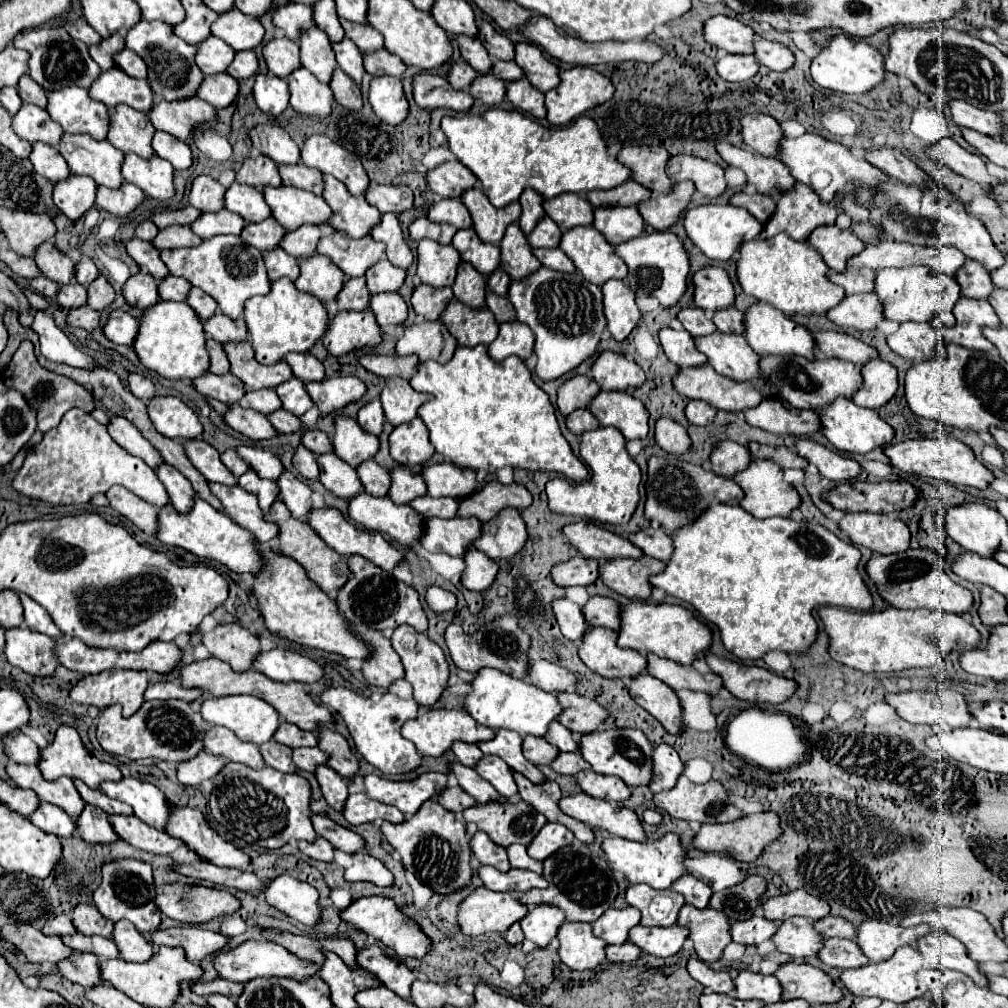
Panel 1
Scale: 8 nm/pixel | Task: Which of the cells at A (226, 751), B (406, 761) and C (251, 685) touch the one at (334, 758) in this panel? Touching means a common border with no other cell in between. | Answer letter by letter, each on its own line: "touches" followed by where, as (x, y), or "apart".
A: apart
B: touches (353, 750)
C: touches (320, 723)

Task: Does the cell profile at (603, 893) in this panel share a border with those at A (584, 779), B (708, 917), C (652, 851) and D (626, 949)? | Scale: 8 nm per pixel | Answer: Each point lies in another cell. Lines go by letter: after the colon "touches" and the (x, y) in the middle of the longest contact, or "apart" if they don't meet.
A: apart
B: apart
C: touches (608, 863)
D: apart

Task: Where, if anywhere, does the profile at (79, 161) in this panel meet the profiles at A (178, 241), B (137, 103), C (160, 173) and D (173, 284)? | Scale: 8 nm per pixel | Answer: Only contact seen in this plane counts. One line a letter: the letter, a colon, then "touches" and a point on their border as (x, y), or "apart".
A: apart
B: apart
C: touches (121, 168)
D: apart

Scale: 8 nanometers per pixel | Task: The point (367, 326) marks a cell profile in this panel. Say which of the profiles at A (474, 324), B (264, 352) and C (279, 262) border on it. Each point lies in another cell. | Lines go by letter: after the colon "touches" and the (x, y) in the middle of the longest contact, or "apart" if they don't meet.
A: apart
B: touches (327, 330)
C: apart

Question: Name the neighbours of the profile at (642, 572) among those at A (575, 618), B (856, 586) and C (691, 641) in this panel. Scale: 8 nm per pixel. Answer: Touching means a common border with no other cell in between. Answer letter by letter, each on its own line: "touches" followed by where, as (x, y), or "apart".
A: apart
B: touches (655, 574)
C: touches (640, 600)

